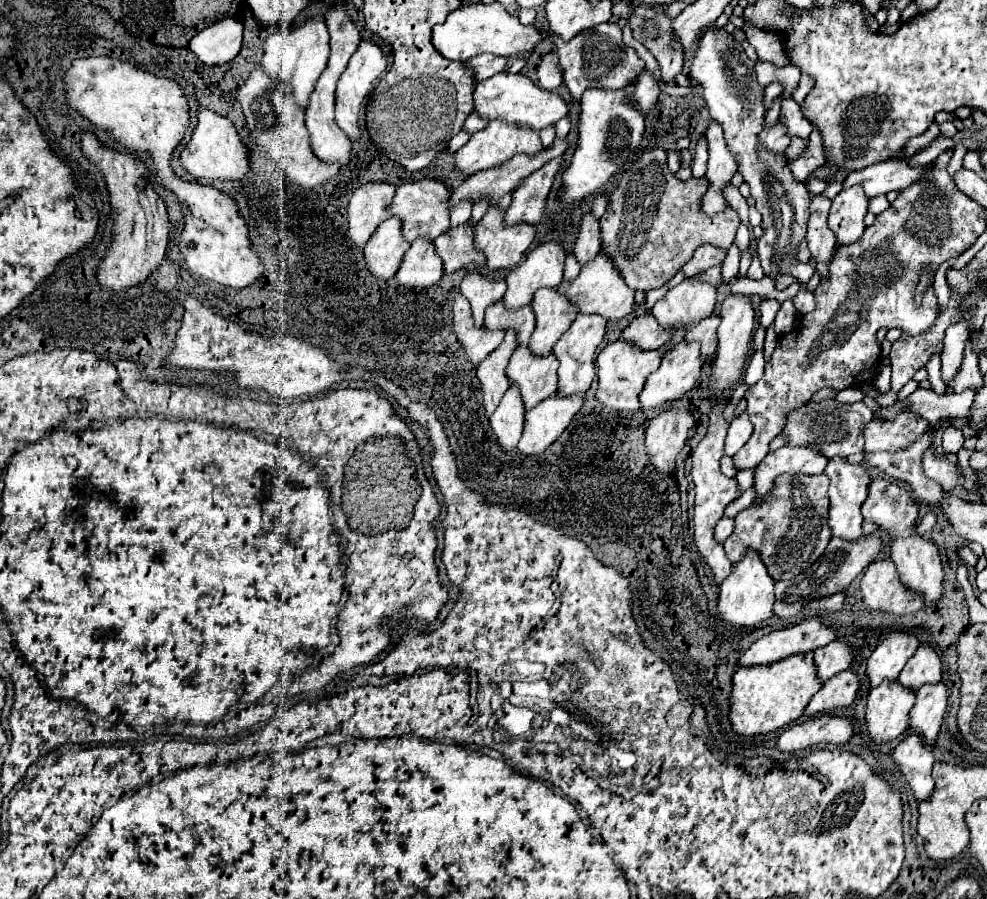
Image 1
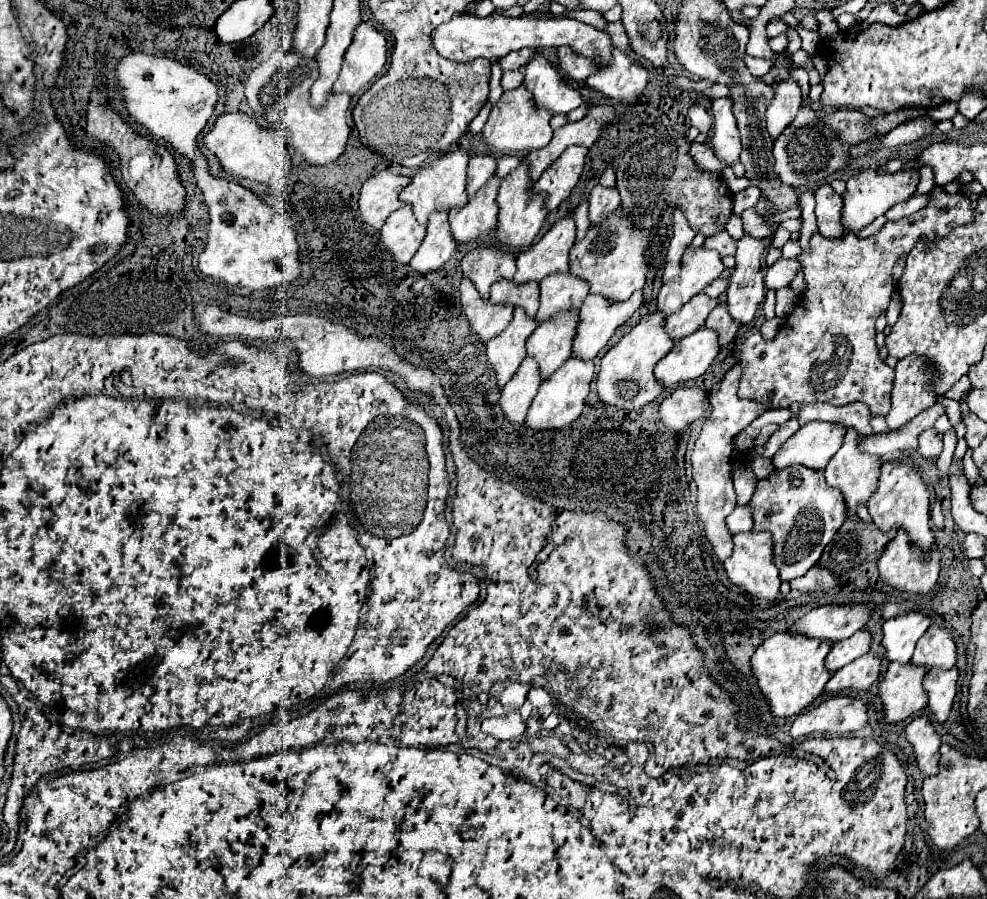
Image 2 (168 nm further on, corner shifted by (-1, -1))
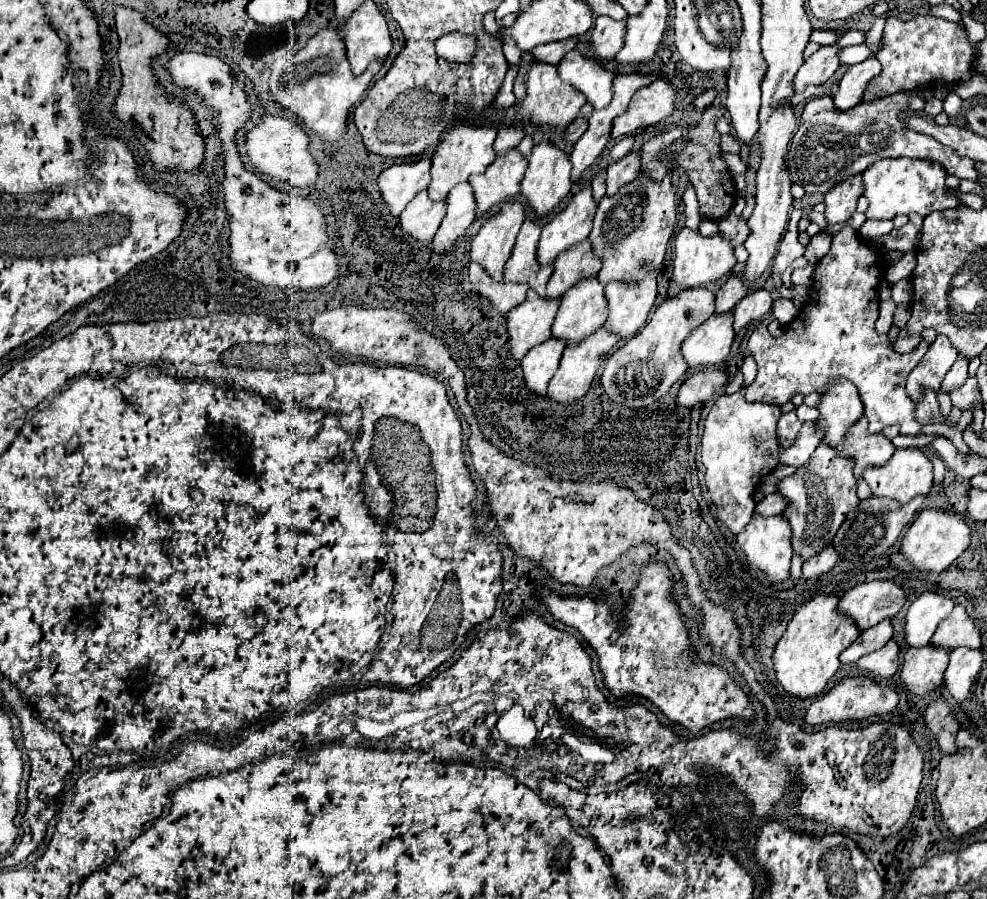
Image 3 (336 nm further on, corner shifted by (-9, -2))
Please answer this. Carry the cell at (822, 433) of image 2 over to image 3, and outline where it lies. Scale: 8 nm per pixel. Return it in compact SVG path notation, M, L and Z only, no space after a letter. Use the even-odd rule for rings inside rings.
M831 382L829 392L817 404L819 416L815 420L817 430L823 430L823 442L835 448L847 434L847 430L863 416L863 404L857 388L849 382Z

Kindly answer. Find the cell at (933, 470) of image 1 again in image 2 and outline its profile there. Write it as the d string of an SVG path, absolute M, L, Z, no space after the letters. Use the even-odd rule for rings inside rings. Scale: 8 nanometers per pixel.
M929 427L925 429L921 435L919 435L919 447L917 451L925 457L925 459L937 459L939 453L943 449L943 441L941 441L941 433L935 429L935 427Z

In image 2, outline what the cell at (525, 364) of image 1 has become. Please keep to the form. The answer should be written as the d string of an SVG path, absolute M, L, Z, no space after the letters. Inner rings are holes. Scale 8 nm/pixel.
M557 313L553 321L539 325L527 339L527 355L539 363L541 379L547 379L571 357L577 321L581 321L579 313Z

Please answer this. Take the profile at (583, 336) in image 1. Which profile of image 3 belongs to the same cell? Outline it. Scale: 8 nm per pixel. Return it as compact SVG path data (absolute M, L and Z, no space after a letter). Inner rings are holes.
M653 270L641 286L621 286L621 282L609 282L609 286L605 286L607 332L617 334L619 338L629 338L647 322L649 310L657 296L657 274L659 270Z

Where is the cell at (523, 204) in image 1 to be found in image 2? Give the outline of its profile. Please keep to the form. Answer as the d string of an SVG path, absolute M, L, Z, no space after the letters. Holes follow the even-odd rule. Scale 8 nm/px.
M567 147L549 169L541 175L537 185L533 187L535 193L547 193L547 207L555 209L561 201L565 201L575 187L575 183L581 177L581 171L585 167L587 147Z

